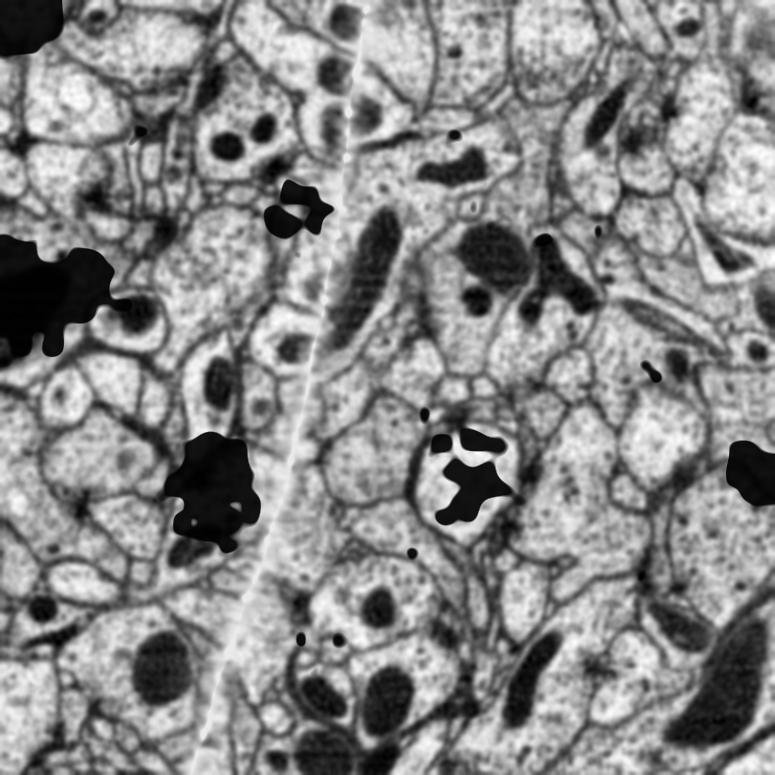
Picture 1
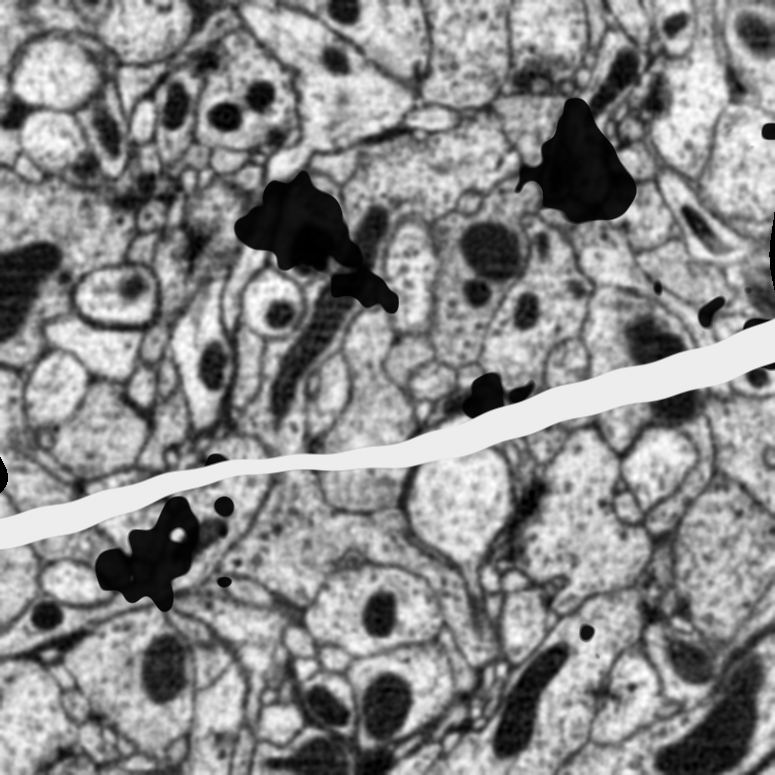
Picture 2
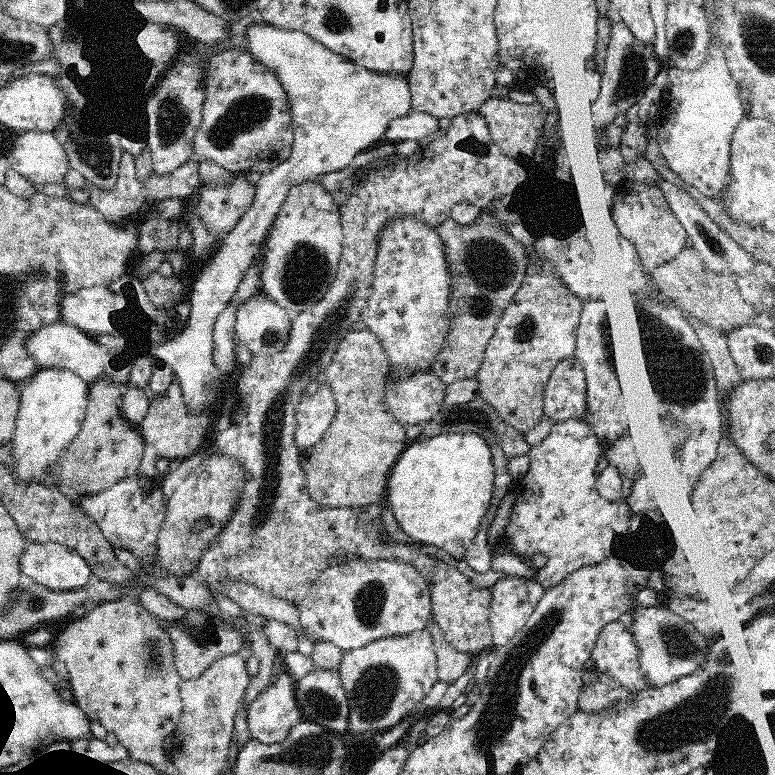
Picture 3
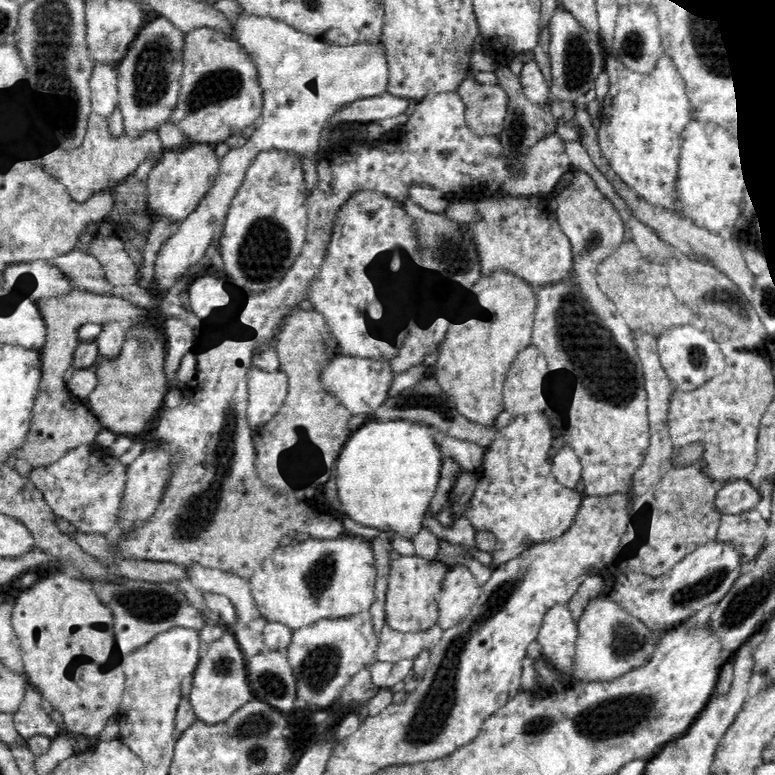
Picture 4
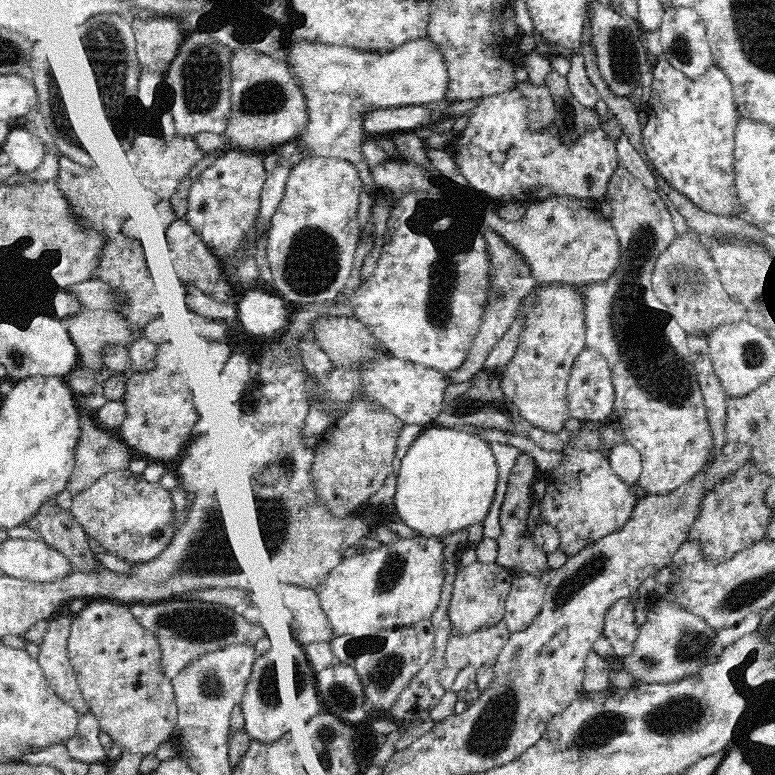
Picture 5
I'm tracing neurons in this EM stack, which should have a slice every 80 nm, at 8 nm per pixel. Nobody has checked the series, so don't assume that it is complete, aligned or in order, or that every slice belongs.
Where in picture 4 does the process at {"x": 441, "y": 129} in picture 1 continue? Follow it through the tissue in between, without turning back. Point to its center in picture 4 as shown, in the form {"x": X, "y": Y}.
{"x": 367, "y": 111}

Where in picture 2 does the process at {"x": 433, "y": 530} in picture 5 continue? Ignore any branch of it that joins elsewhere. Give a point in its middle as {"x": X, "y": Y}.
{"x": 459, "y": 500}

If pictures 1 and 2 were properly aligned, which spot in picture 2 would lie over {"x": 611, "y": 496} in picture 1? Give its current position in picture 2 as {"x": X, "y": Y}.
{"x": 615, "y": 520}

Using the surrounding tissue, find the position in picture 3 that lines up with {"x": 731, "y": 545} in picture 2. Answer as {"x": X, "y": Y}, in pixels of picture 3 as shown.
{"x": 738, "y": 522}

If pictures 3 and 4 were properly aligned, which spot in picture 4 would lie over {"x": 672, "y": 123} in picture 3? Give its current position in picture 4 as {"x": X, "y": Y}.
{"x": 621, "y": 121}

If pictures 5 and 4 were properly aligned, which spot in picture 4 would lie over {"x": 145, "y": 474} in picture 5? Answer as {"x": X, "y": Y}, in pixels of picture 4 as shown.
{"x": 106, "y": 446}

